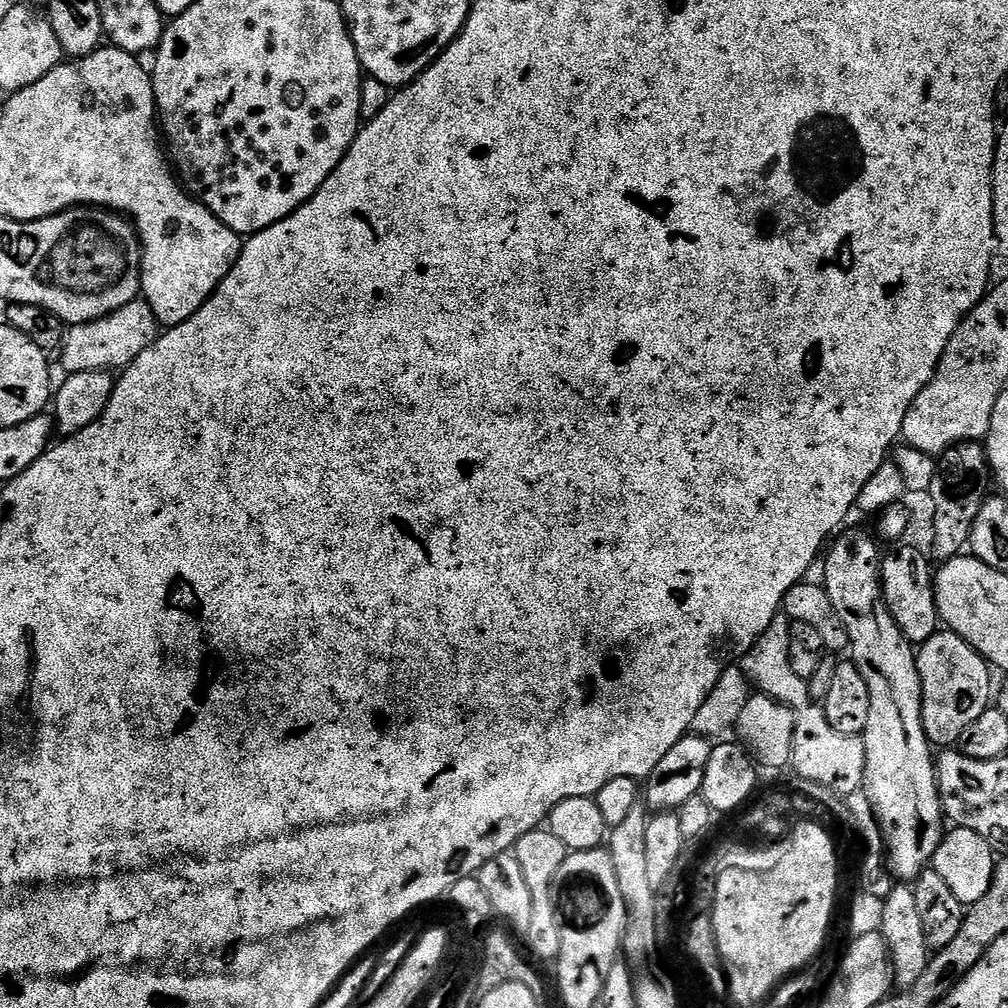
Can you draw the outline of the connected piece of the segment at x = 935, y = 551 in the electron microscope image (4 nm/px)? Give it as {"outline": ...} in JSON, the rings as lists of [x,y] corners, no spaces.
{"outline":[[[975,441],[949,448],[939,457],[937,475],[929,490],[936,505],[929,553],[935,563],[941,564],[961,555],[971,543],[973,524],[987,499],[988,484],[990,488],[991,468],[987,449]]]}

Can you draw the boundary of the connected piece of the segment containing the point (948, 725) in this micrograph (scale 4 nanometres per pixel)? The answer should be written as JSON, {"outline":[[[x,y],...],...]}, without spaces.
{"outline":[[[937,630],[926,643],[919,645],[916,652],[916,669],[920,675],[922,686],[922,722],[924,733],[928,736],[929,744],[940,750],[948,750],[959,745],[962,734],[973,722],[978,722],[982,714],[990,707],[990,701],[994,696],[994,684],[992,688],[993,669],[984,657],[979,656],[973,648],[967,644],[956,632]]]}

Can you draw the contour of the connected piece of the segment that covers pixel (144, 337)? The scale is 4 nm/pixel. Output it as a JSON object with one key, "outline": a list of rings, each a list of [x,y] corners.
{"outline":[[[138,298],[122,310],[110,314],[101,320],[89,324],[73,324],[67,329],[64,347],[58,359],[64,363],[64,372],[107,372],[123,370],[149,348],[158,335],[158,325],[154,318],[154,310],[143,298]]]}

